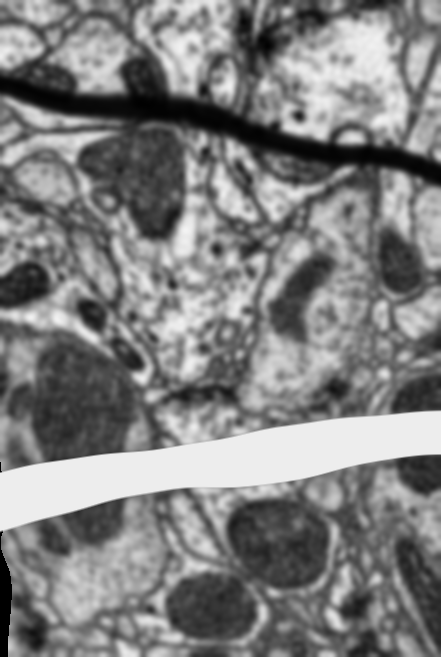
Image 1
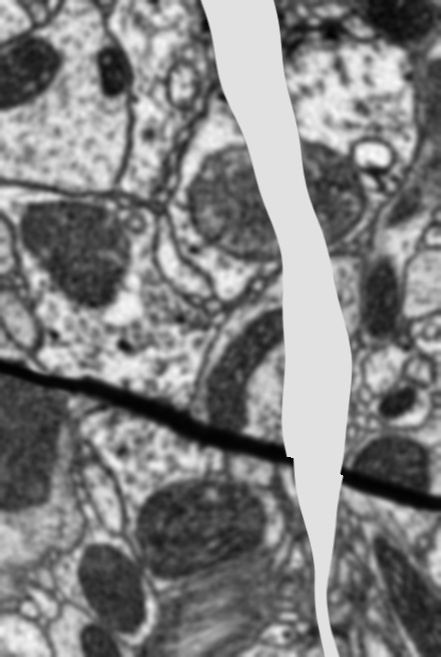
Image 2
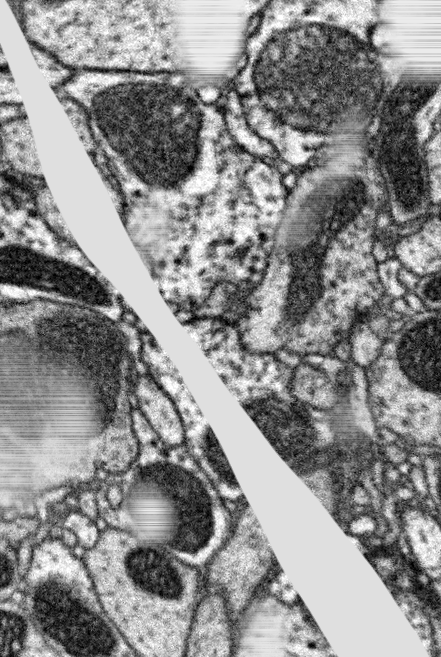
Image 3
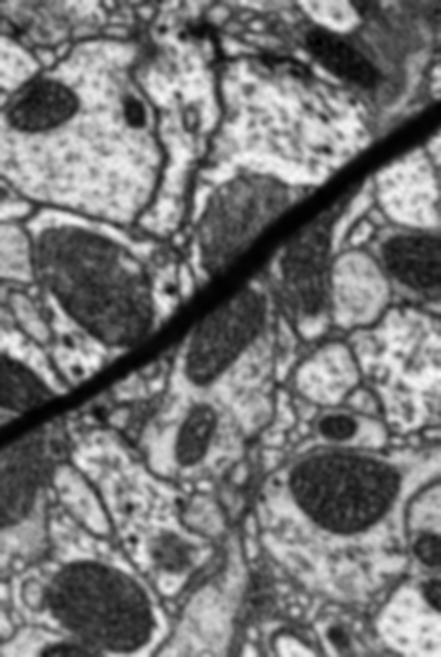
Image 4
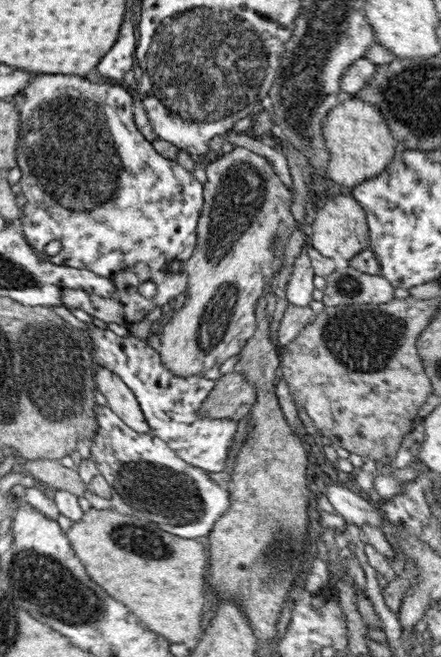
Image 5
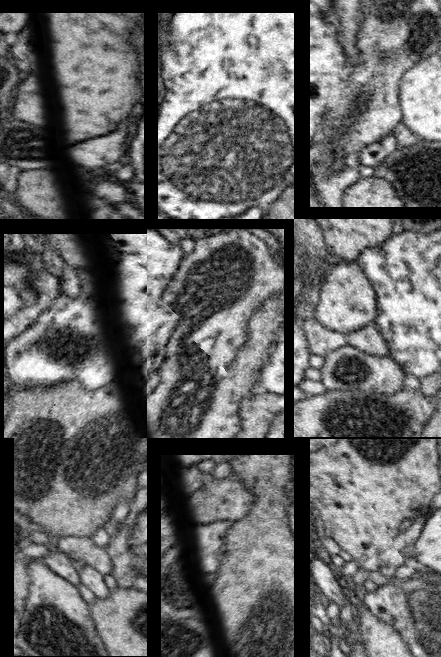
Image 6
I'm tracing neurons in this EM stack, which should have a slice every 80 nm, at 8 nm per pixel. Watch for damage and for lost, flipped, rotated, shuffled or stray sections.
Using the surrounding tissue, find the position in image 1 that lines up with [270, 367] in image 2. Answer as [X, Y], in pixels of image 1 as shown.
[338, 300]

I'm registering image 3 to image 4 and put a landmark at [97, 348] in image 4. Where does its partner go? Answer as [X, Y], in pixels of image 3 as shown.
[156, 201]

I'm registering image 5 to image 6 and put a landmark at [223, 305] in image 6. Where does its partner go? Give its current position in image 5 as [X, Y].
[242, 231]

